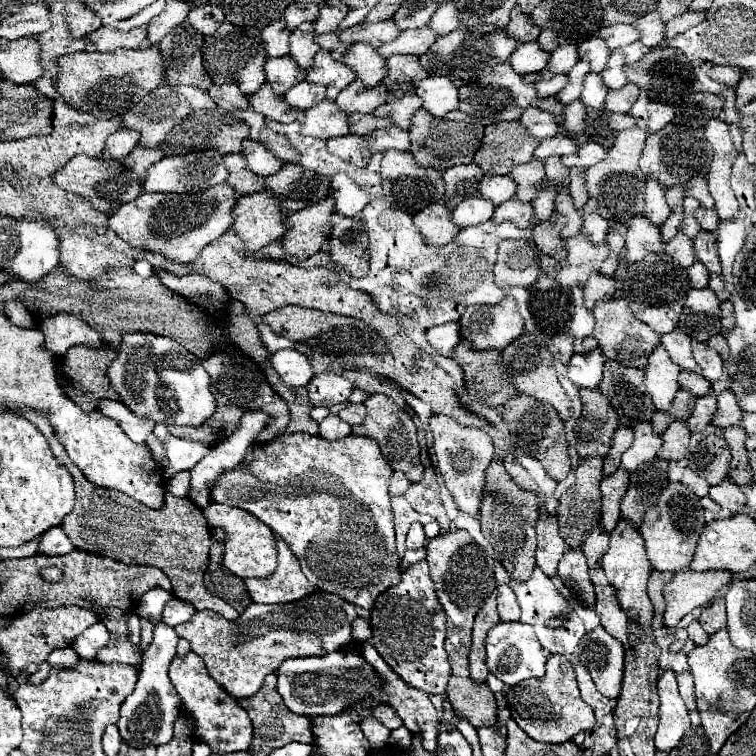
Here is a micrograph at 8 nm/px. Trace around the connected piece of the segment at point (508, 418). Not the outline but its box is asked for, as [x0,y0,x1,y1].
[503,394,569,482]

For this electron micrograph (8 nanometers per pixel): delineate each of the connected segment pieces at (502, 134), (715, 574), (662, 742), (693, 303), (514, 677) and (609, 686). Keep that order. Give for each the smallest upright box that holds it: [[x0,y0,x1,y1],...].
[[473,122,539,176],[665,570,733,626],[655,670,691,752],[677,288,721,342],[487,622,547,686],[579,626,623,698]]

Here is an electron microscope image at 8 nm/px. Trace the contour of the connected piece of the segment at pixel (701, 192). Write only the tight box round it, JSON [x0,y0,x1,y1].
[685,178,713,208]

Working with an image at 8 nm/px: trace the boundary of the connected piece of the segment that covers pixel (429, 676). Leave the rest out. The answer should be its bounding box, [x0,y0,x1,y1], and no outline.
[369,560,451,694]

